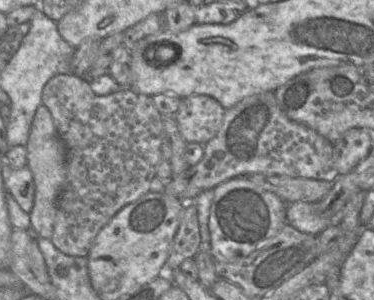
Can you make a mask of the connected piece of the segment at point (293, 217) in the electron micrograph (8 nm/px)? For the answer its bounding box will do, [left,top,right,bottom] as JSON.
[286,201,330,235]

